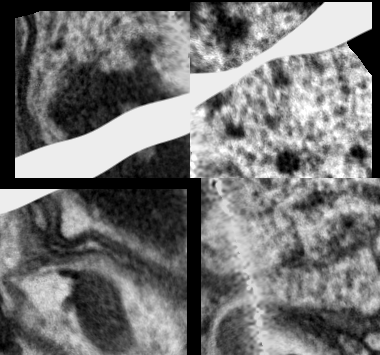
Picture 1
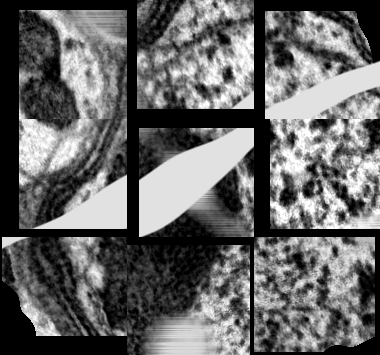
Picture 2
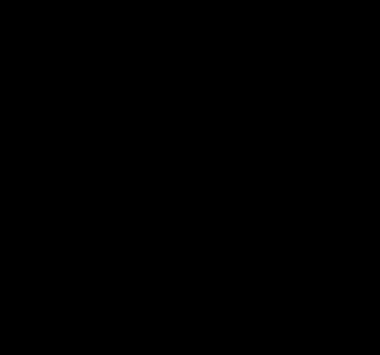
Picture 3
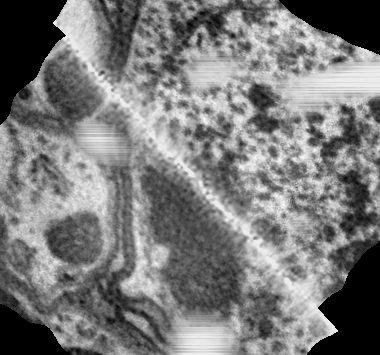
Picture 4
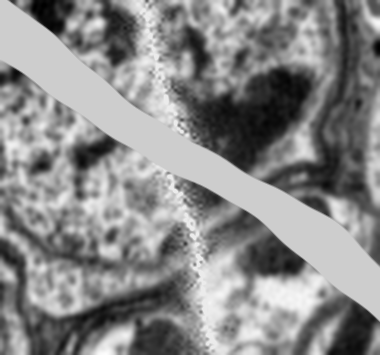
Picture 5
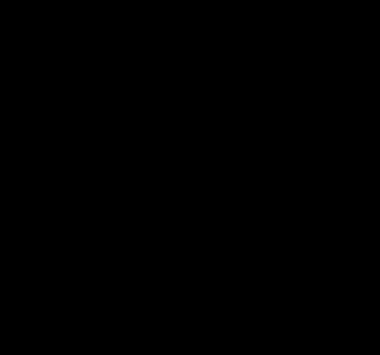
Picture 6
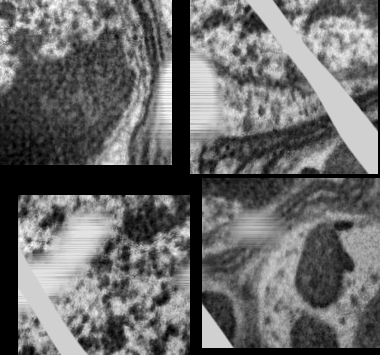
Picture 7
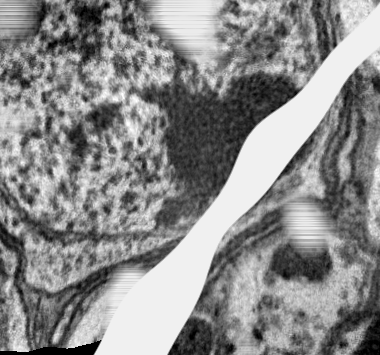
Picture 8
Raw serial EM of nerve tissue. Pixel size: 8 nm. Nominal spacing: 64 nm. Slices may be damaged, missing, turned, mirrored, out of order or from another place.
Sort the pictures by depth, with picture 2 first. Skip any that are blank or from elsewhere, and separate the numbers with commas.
2, 7, 1, 4, 8, 5

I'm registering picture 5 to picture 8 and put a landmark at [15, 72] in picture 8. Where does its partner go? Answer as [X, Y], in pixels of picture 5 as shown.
[16, 108]

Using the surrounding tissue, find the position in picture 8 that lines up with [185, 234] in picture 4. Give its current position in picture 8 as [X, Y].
[222, 143]

